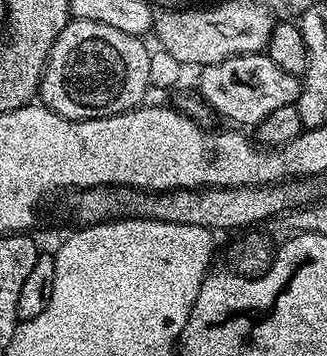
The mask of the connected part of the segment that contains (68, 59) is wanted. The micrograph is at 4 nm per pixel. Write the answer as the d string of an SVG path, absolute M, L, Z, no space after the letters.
M72 18L71 22L65 25L65 29L61 29L47 58L39 82L38 98L42 106L49 108L50 111L56 111L66 119L100 119L135 110L146 100L143 98L152 86L149 81L152 52L147 51L143 42L140 36L113 29L113 25L108 23Z

